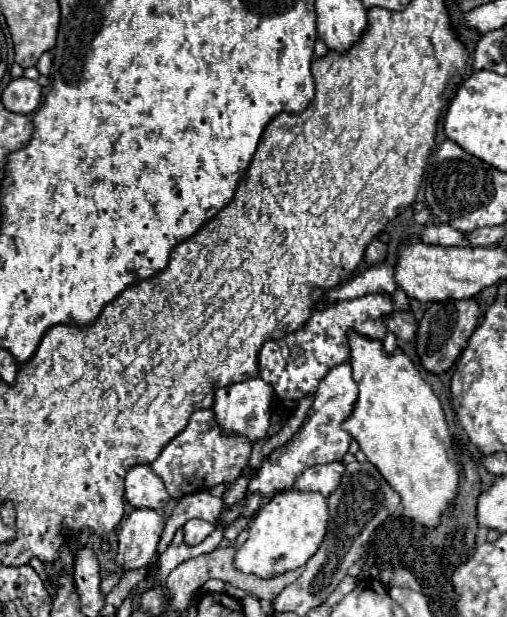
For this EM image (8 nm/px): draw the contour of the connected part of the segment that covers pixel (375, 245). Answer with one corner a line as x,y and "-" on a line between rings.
379,239
371,241
371,245
369,245
367,251
365,251
365,259
367,259
367,265
377,265
377,263
381,263
381,261
385,259
385,243
379,241

